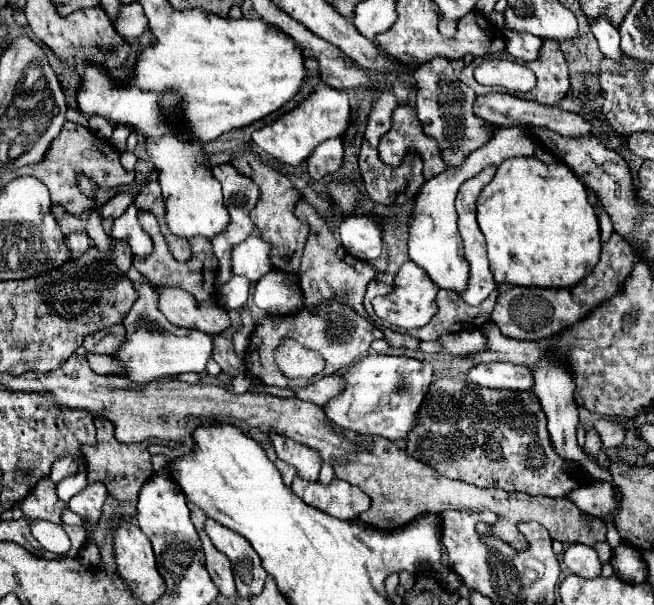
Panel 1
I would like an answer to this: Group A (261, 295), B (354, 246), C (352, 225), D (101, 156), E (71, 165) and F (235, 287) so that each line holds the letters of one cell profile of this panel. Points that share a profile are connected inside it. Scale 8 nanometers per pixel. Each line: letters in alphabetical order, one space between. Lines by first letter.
A
B C
D E
F

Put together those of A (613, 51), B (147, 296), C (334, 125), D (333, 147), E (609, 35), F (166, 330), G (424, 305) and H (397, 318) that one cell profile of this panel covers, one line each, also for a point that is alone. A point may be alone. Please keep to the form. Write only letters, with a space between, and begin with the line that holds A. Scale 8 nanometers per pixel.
A E
B F
C
D
G H

